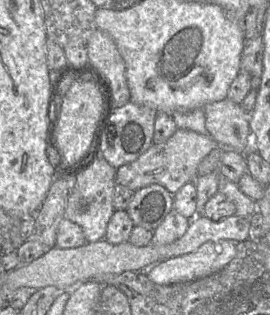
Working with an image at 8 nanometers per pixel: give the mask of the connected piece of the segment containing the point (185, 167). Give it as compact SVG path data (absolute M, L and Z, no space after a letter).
M178 128L165 142L153 143L135 161L118 167L116 183L133 191L150 184L160 184L174 195L187 182L195 182L198 165L217 146L218 143L210 135Z

